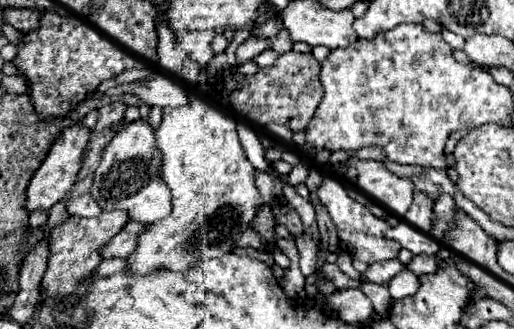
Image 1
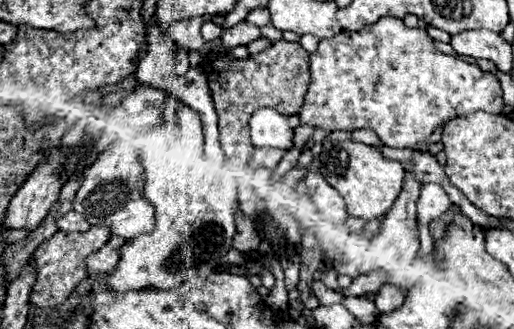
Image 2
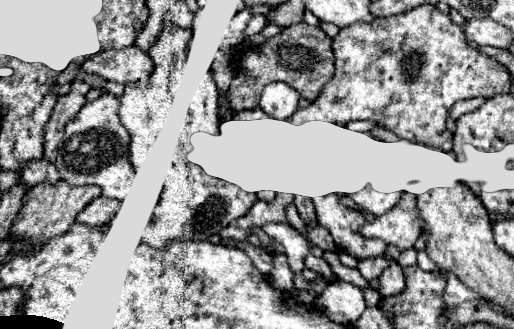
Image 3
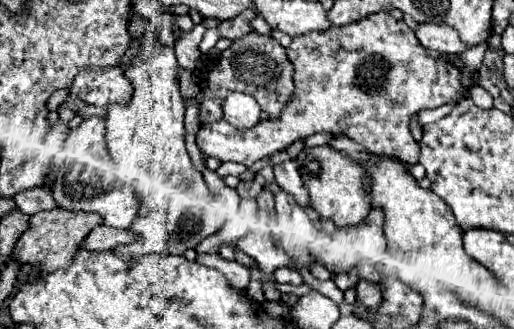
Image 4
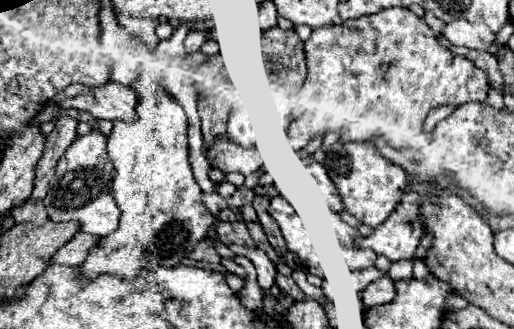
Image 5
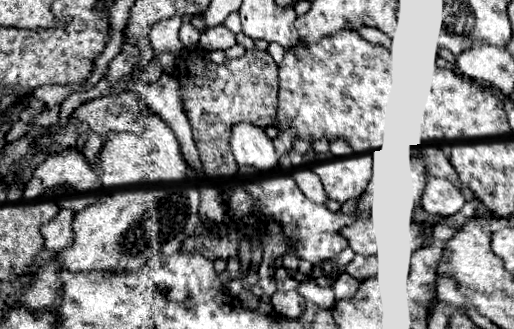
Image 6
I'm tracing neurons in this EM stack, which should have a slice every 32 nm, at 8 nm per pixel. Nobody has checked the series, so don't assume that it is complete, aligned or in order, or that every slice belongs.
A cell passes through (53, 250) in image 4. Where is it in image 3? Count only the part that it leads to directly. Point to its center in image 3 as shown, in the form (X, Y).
(50, 212)

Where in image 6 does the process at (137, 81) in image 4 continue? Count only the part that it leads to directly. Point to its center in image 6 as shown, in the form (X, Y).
(158, 203)

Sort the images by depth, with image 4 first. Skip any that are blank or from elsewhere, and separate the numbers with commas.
4, 3, 5, 1, 2, 6

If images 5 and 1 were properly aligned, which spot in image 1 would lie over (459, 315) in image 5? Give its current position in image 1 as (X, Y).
(479, 308)

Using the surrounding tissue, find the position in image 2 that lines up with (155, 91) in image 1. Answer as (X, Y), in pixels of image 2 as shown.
(126, 108)

